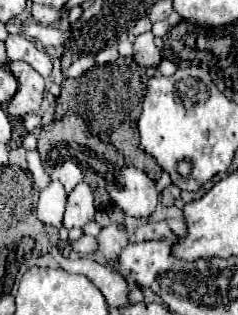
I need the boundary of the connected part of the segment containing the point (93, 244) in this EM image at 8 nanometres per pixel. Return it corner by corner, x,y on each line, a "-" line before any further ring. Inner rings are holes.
83,235
81,239
77,239
75,243
71,243
73,251
77,251
79,255
93,255
95,251
99,251
99,241
97,237
89,237
89,235

